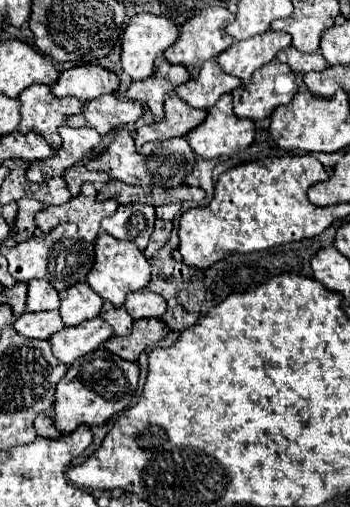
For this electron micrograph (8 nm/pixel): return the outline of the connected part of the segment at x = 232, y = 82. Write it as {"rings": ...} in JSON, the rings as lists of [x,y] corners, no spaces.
{"rings":[[[215,59],[205,61],[197,79],[189,79],[187,83],[179,85],[175,93],[195,109],[211,109],[217,99],[225,93],[231,93],[239,87],[241,81],[233,75],[227,75]]]}

